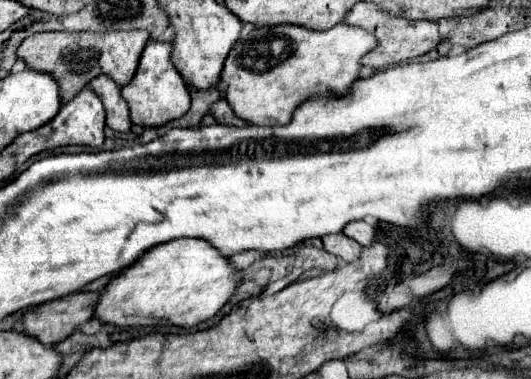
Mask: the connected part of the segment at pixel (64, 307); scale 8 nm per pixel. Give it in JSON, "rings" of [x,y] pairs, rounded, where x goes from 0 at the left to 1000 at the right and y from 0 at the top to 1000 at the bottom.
{"rings":[[[139,770],[75,802],[45,823],[41,871],[72,902],[98,913],[173,839],[181,792],[185,770]]]}

